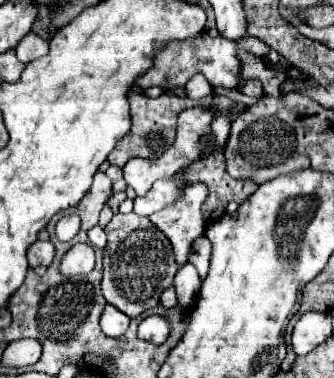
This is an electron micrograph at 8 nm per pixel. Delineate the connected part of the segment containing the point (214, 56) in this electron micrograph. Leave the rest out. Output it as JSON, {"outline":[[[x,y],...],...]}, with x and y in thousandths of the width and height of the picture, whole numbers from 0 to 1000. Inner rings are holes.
{"outline":[[[620,85],[602,90],[602,95],[584,95],[584,101],[566,101],[566,106],[512,106],[464,148],[458,180],[446,180],[446,190],[410,201],[404,228],[416,228],[422,238],[440,238],[452,228],[494,222],[494,238],[512,238],[524,228],[554,228],[572,201],[602,190],[602,196],[614,196],[614,206],[638,228],[710,233],[710,212],[722,212],[722,159],[710,153],[716,132],[746,132],[757,148],[793,159],[793,148],[805,143],[811,127],[793,111],[781,111],[769,101],[751,101],[751,95],[728,95],[722,106],[686,106],[674,95],[632,101]]]}

